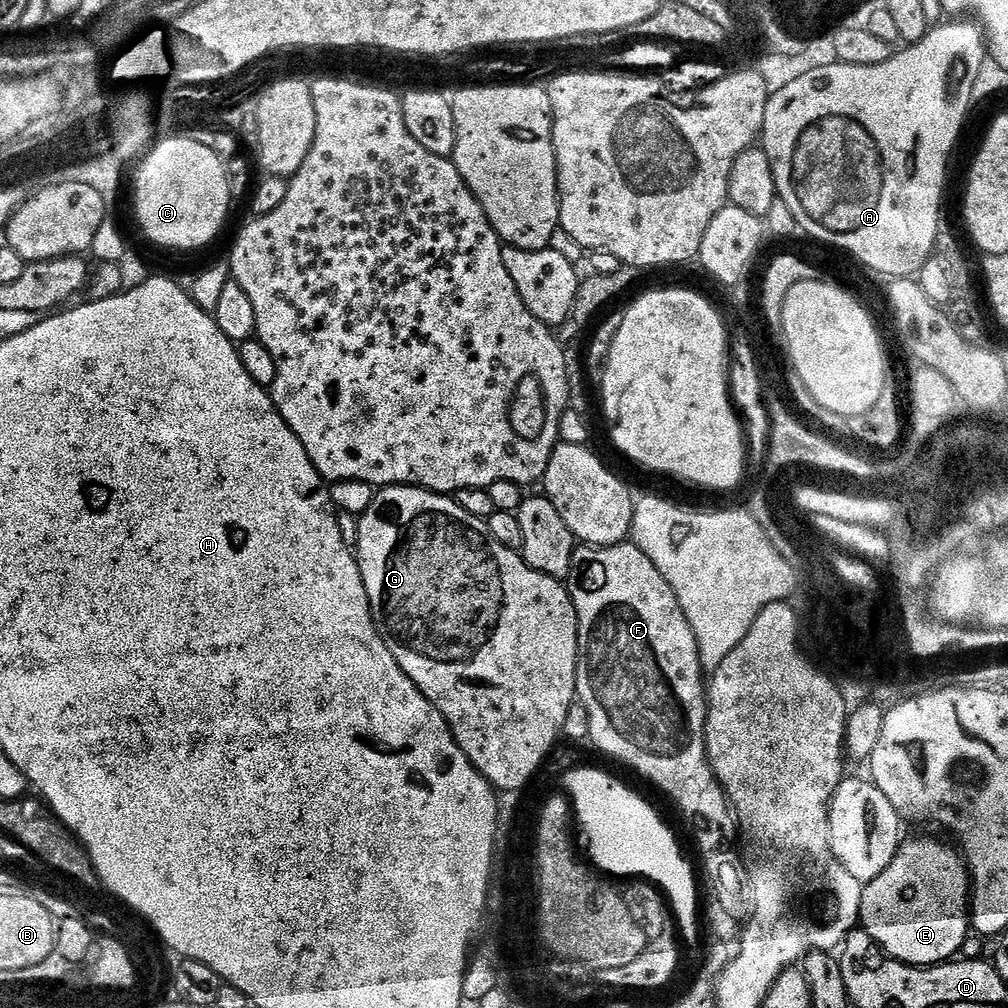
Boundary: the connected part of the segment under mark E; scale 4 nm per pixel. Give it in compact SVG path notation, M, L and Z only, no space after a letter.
M908 840L878 878L864 885L860 918L863 931L869 932L889 957L913 966L931 966L951 961L968 940L970 933L970 873L955 847L940 840Z

